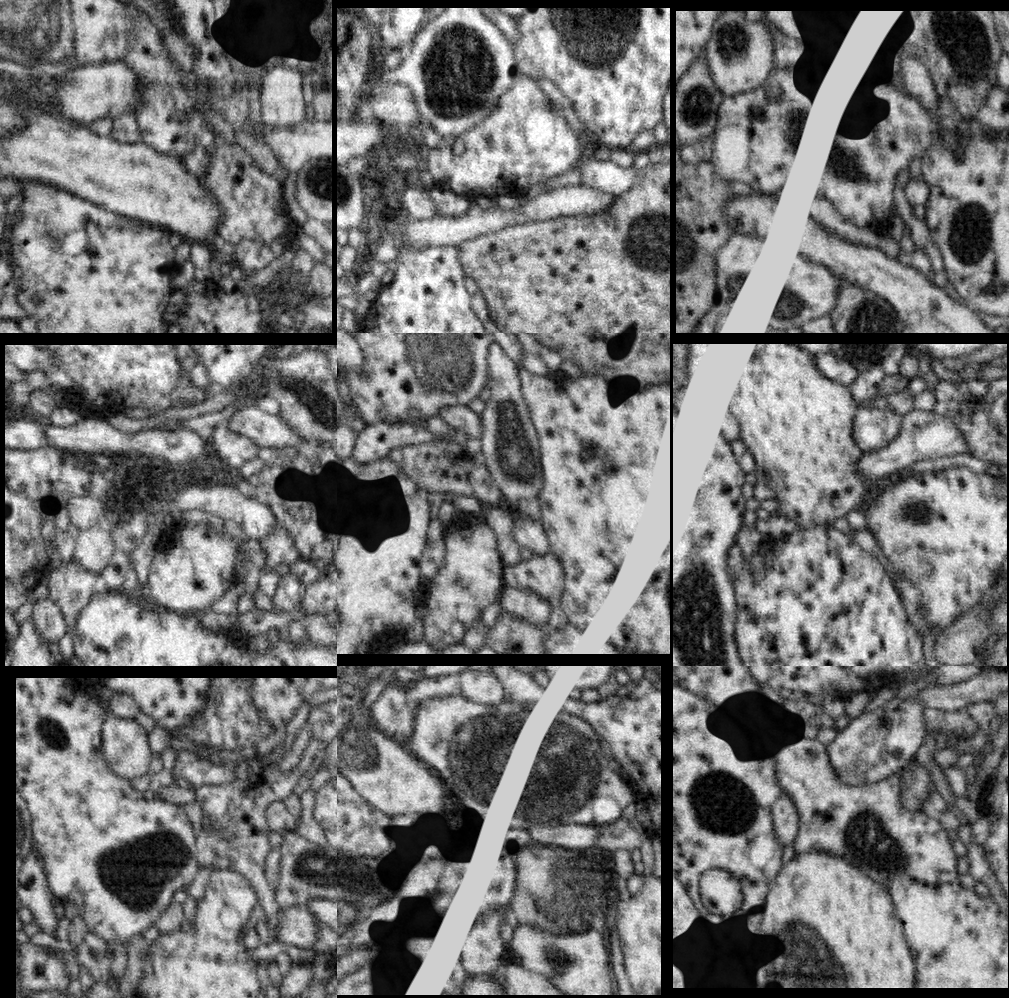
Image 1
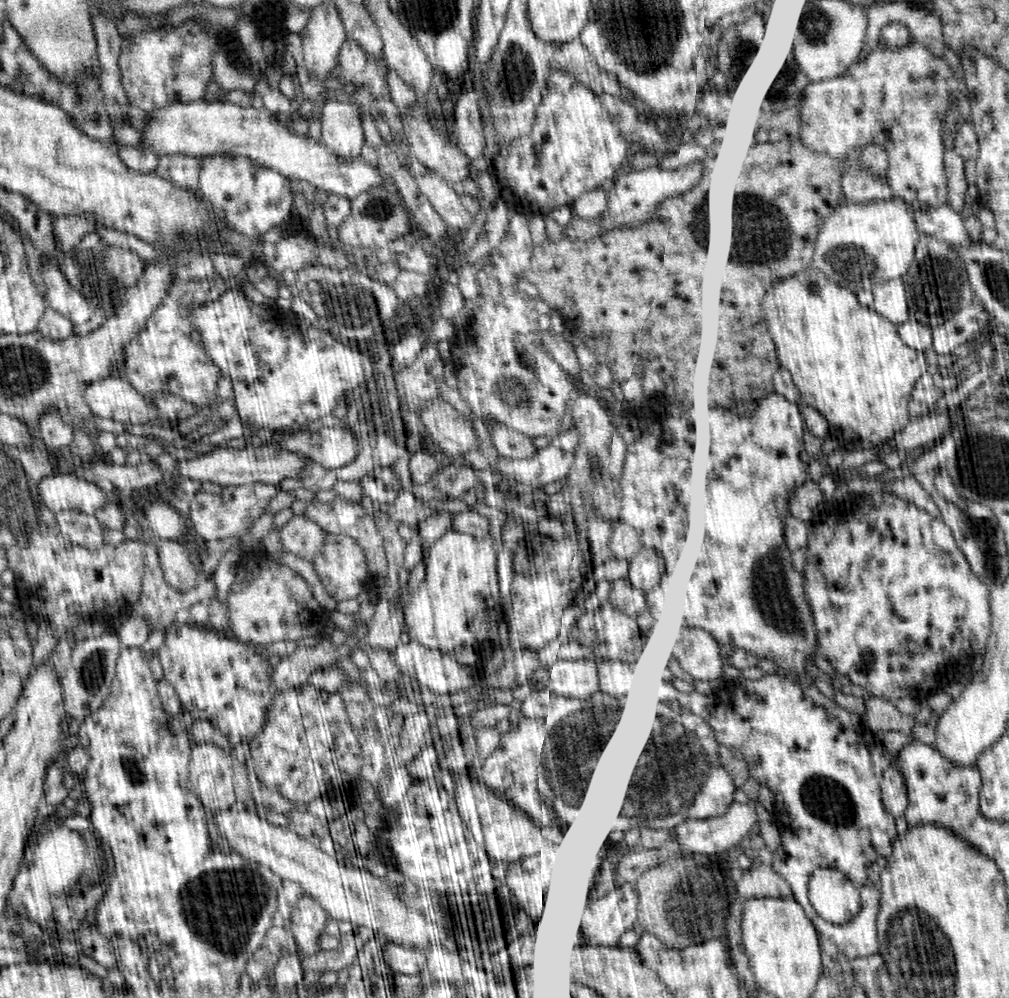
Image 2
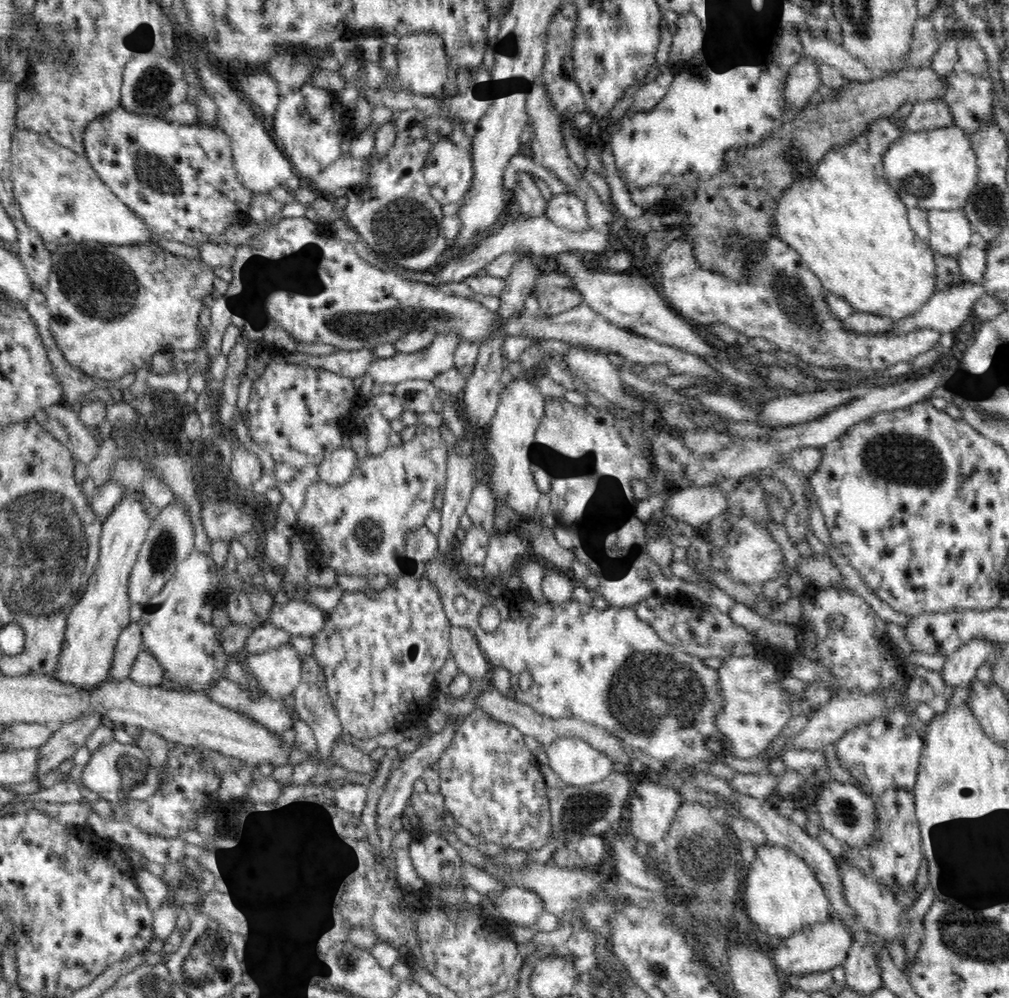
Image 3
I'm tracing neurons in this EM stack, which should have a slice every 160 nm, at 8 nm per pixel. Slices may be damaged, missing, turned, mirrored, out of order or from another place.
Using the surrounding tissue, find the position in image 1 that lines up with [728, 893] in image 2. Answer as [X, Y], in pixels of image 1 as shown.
[604, 888]

